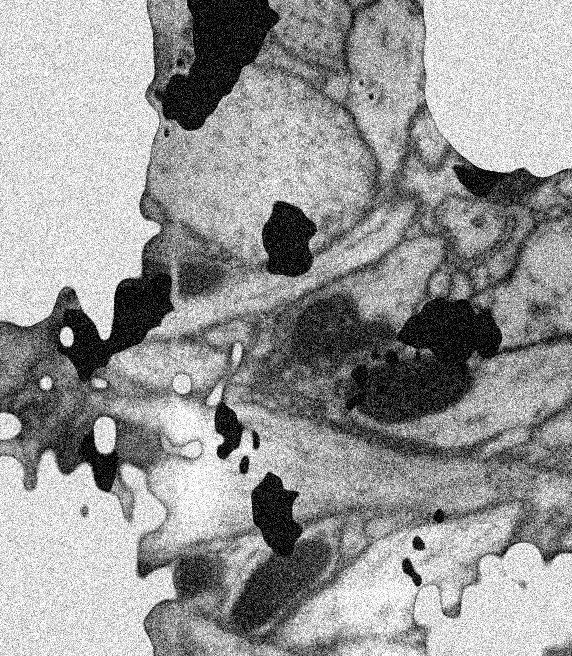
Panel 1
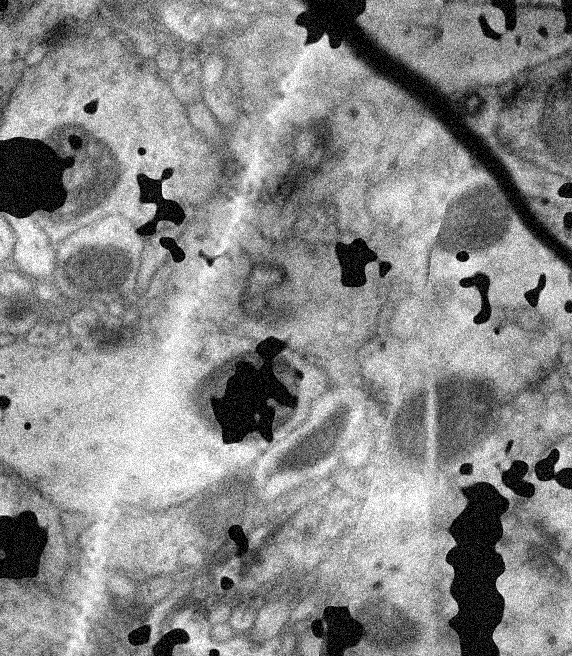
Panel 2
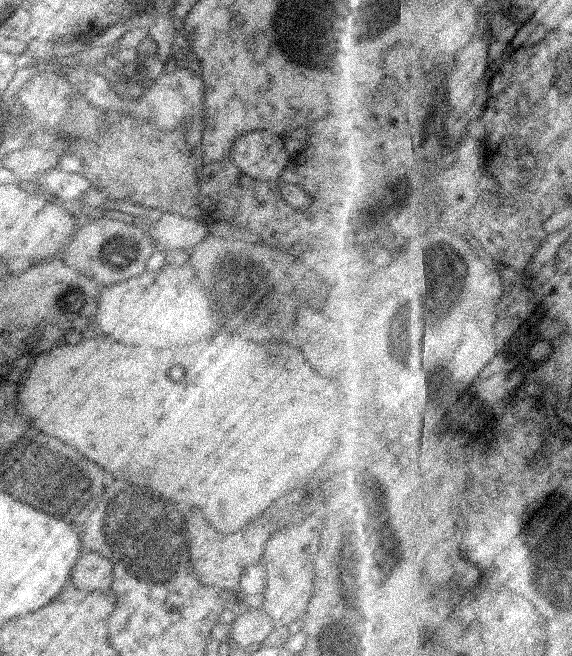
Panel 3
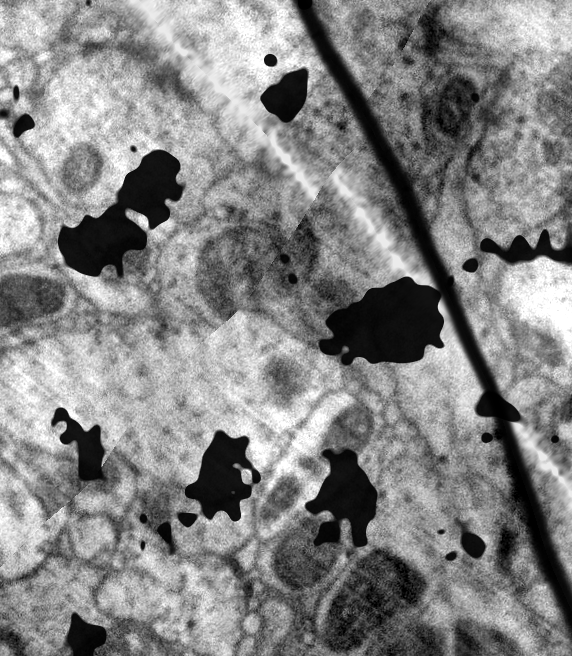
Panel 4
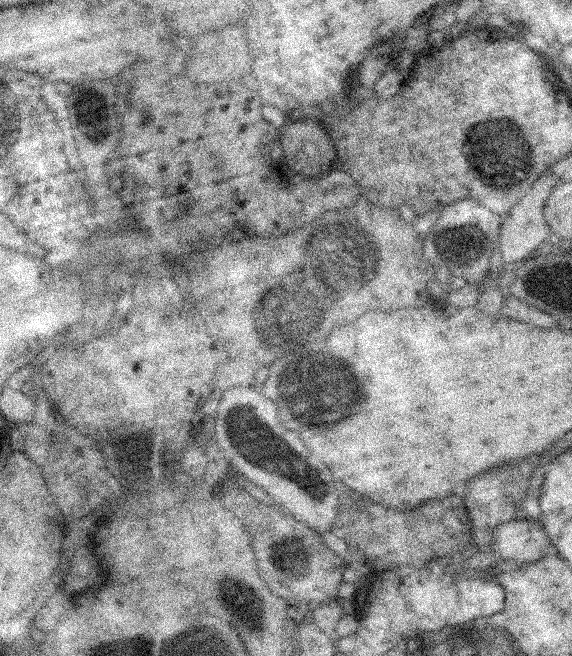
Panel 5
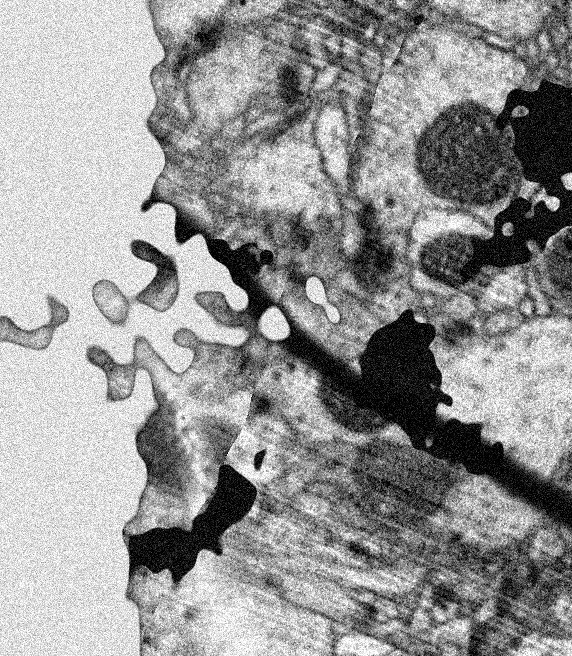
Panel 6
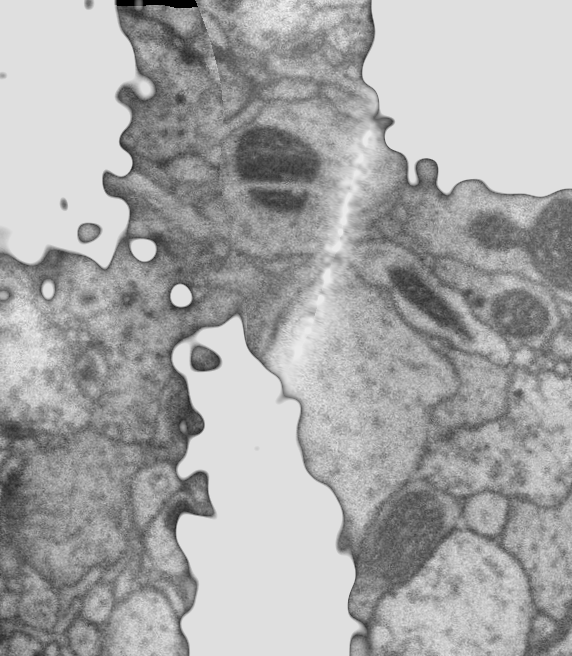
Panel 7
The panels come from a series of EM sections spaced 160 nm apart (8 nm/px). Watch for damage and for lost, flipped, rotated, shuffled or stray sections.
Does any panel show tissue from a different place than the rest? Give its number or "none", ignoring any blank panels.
1

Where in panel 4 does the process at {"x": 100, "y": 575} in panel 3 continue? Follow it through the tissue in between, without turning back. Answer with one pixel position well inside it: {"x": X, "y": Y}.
{"x": 94, "y": 539}

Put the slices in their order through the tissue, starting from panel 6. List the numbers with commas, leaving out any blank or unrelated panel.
6, 2, 5, 4, 7, 3

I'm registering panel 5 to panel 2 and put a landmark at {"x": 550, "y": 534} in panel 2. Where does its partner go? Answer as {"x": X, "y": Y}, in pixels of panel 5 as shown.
{"x": 40, "y": 574}

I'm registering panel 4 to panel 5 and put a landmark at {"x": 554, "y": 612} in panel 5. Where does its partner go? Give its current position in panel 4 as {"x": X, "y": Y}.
{"x": 36, "y": 609}

